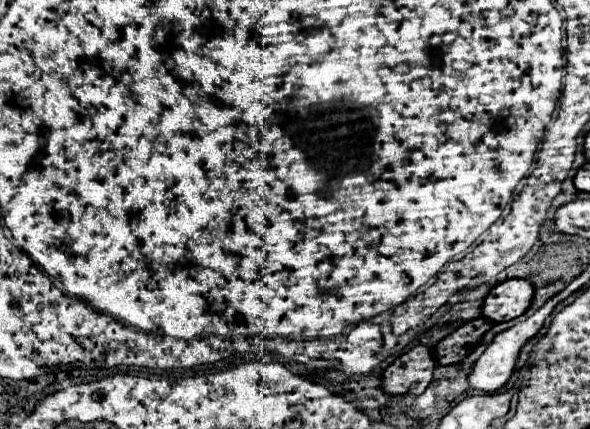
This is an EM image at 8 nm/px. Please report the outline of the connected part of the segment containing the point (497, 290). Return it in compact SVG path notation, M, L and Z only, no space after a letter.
M510 278L496 284L482 302L482 316L492 322L506 322L526 312L534 294L528 280Z

